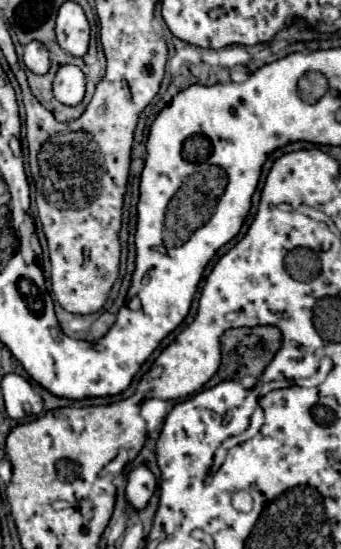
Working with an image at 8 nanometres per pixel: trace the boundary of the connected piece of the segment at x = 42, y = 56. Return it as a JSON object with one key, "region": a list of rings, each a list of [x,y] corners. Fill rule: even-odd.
{"region":[[[30,42],[24,48],[24,64],[34,72],[34,74],[46,74],[50,68],[50,58],[48,50],[40,42]]]}

